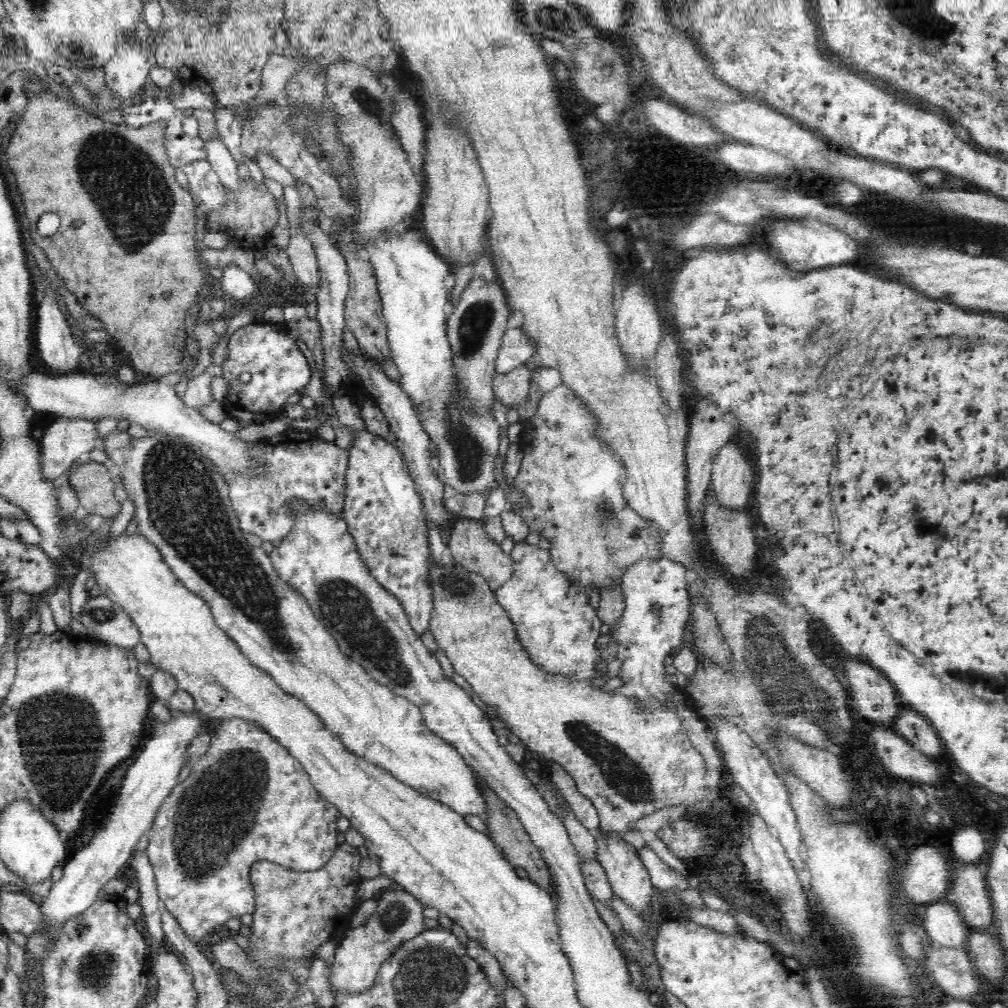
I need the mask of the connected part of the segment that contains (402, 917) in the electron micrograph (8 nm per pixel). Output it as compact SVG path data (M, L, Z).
M403 887L386 888L375 898L376 908L367 916L362 926L349 929L346 937L337 945L330 980L333 991L366 990L372 986L383 963L388 961L404 942L412 941L426 931L425 905Z

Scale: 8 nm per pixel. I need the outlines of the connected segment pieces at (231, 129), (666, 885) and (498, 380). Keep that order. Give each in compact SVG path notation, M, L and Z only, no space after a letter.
M216 102L216 108L214 108L214 116L216 118L217 131L220 138L224 140L226 148L230 150L230 154L234 156L238 166L244 165L246 158L241 150L242 123L236 119L229 108L223 107L218 102Z
M647 845L638 850L646 869L648 869L653 886L659 891L684 892L690 890L690 882L672 866L668 866L652 848Z
M532 362L519 364L505 373L493 374L491 380L493 394L504 407L512 405L520 408L528 400L530 384L535 377L531 368Z

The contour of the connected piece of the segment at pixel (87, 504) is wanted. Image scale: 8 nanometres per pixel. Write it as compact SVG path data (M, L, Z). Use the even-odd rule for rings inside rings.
M91 460L75 463L68 474L68 481L78 492L82 511L98 518L115 517L122 512L122 503L116 498L116 484L112 479L104 464Z

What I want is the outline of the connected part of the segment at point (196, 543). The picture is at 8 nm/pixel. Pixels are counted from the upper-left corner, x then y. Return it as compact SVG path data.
M116 428L116 432L110 434L110 438L106 440L104 451L106 451L106 455L108 455L108 458L118 469L117 476L122 481L128 499L134 502L135 510L133 517L138 523L138 533L146 536L160 549L160 552L164 555L164 561L172 567L174 574L188 589L195 591L196 594L199 594L200 597L208 601L216 624L224 629L224 631L240 645L240 649L243 650L244 655L246 655L254 665L259 666L262 670L272 675L272 678L278 683L278 686L282 687L288 694L296 697L297 700L302 701L310 710L313 710L315 716L322 721L324 728L335 733L338 740L346 747L349 753L369 762L370 765L374 765L377 769L384 770L386 773L389 773L390 776L396 778L396 781L411 786L426 798L438 801L441 805L447 806L449 809L460 814L460 816L476 816L483 820L490 816L490 805L488 805L488 801L486 801L486 797L484 797L482 787L480 787L480 782L478 782L478 777L475 775L473 768L468 766L464 757L454 747L449 745L445 740L438 738L430 728L428 728L424 720L424 715L417 706L414 706L409 700L395 695L387 686L372 680L370 675L360 664L355 663L351 657L344 654L340 650L337 640L329 630L326 630L326 627L314 617L312 609L308 607L308 603L305 602L297 592L294 592L289 585L285 585L277 577L271 558L264 549L248 543L245 536L242 535L242 531L240 531L238 517L234 514L232 508L228 485L226 485L226 481L224 481L224 477L222 477L222 472L218 466L214 465L196 448L189 448L189 445L186 445L182 439L164 439L155 434L148 434L147 436L134 439L127 431L121 432L118 428Z

